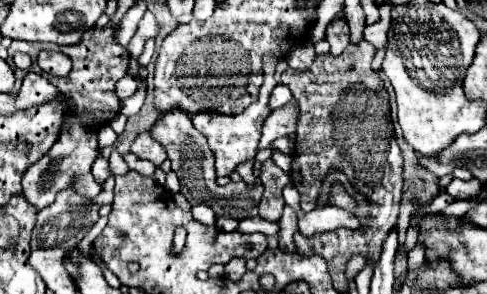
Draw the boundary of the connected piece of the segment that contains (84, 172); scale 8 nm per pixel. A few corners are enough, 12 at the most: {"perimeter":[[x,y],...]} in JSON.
{"perimeter":[[71,108],[47,156],[23,174],[39,210],[63,188],[95,198],[101,124]]}

